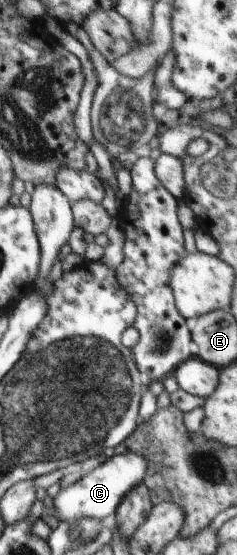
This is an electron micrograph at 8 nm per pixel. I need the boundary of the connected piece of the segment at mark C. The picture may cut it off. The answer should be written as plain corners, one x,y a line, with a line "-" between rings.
128,452
117,454
115,458
101,463
94,470
84,475
66,489
61,489
52,500
54,505
54,517
64,521
68,527
73,526
82,517
104,519
108,515
116,513
122,499
144,481
148,469
148,461
138,453

